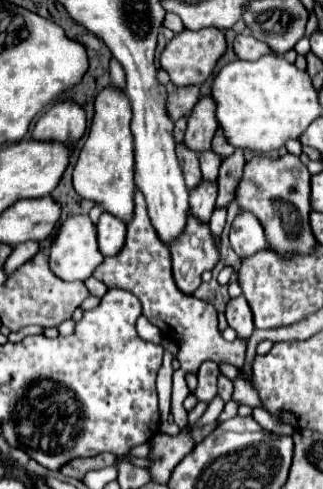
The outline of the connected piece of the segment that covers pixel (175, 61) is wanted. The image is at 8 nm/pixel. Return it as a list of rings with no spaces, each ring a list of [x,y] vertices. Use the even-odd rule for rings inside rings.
[[[207,27],[207,29],[199,29],[199,31],[181,31],[177,33],[167,47],[163,49],[159,63],[161,69],[165,69],[171,77],[171,83],[177,87],[187,87],[187,85],[201,85],[215,69],[219,57],[225,53],[227,43],[225,43],[225,35],[215,29],[215,27]]]

